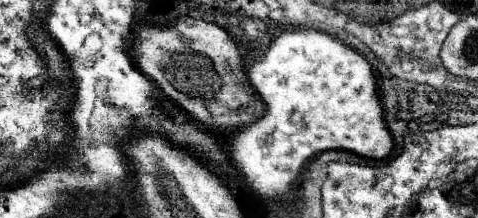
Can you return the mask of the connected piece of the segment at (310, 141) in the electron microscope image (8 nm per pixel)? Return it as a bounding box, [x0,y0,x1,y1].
[230,30,392,198]

